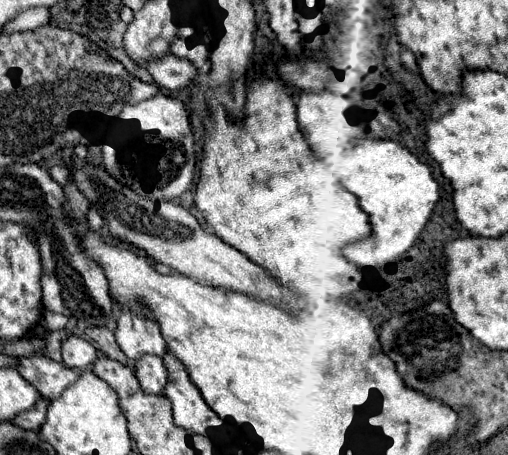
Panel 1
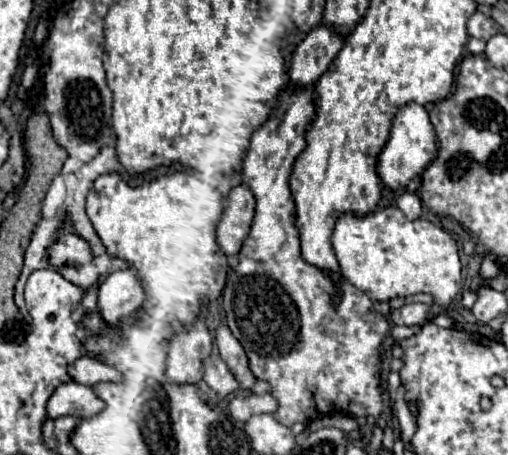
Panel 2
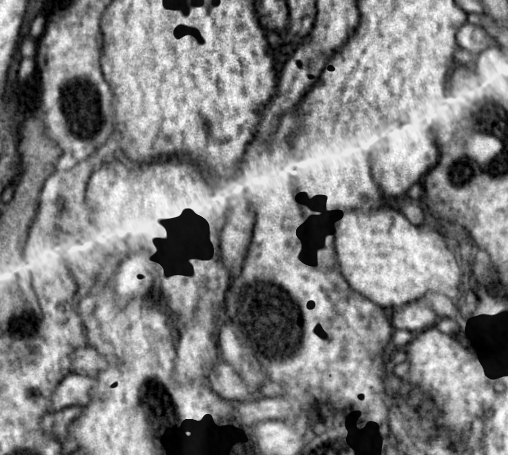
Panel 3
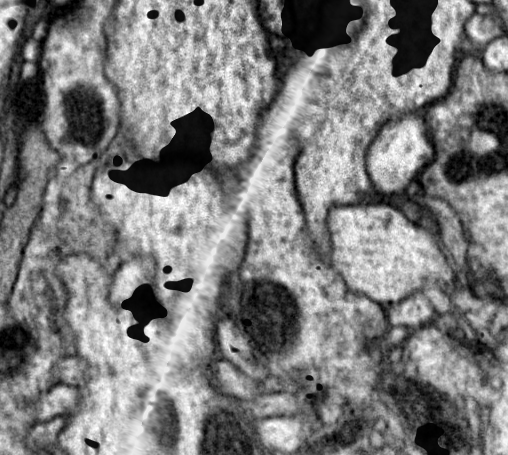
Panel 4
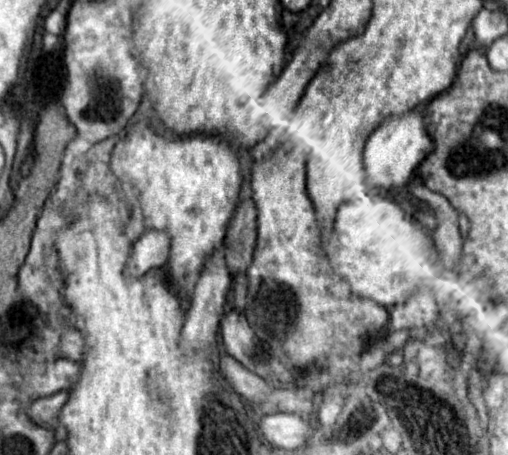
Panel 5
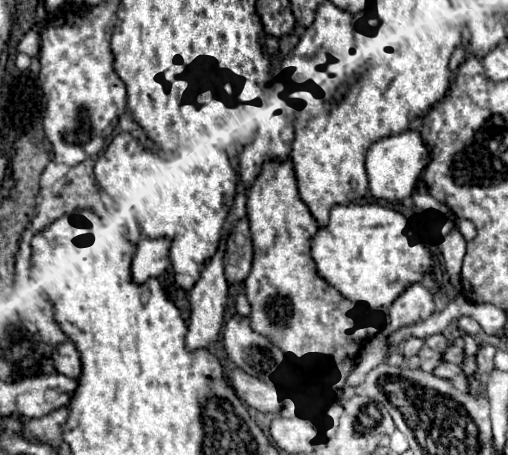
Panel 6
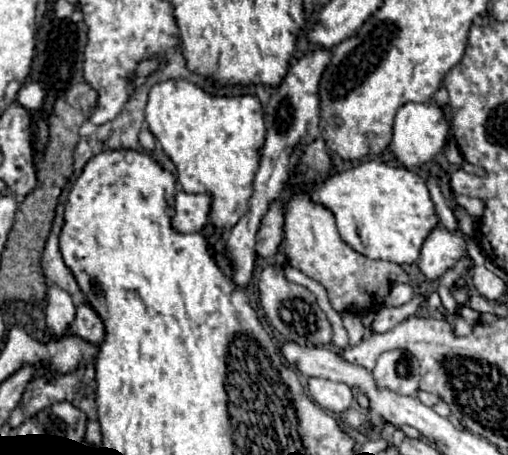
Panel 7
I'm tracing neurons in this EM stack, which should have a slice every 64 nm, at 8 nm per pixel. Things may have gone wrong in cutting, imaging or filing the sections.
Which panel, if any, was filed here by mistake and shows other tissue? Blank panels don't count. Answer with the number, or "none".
1

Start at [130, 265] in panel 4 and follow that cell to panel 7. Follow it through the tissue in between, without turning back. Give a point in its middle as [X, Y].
[191, 211]

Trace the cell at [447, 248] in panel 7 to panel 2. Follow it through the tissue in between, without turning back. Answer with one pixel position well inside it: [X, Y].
[416, 313]

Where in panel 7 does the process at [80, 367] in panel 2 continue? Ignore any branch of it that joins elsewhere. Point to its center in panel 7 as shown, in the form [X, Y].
[88, 325]

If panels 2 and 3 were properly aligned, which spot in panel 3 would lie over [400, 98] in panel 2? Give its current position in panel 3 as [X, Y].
[392, 111]

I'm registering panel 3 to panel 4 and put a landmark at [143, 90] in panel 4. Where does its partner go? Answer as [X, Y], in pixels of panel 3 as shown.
[140, 87]

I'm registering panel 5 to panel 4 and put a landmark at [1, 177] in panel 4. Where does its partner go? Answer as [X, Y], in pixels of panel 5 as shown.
[19, 149]

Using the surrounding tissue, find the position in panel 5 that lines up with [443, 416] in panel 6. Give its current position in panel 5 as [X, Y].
[439, 419]

